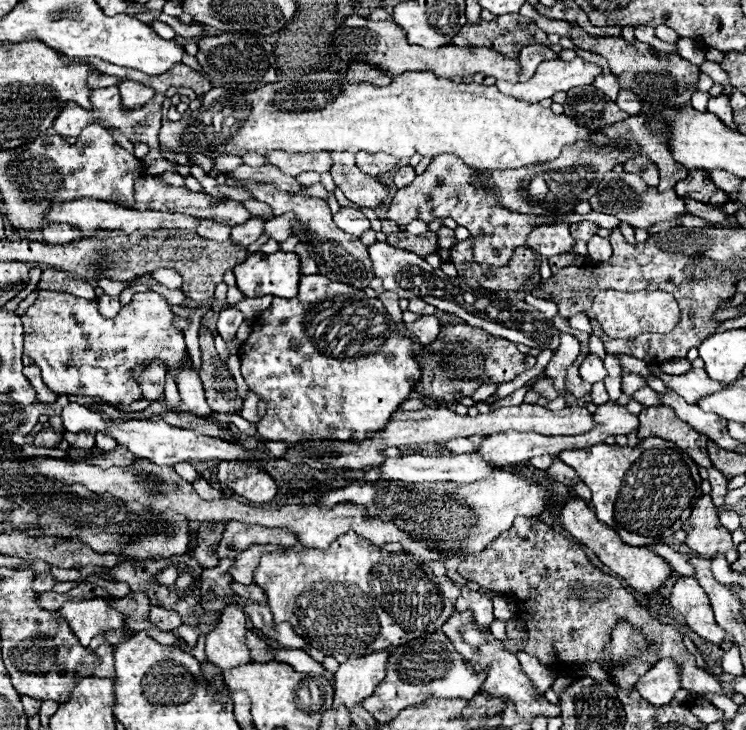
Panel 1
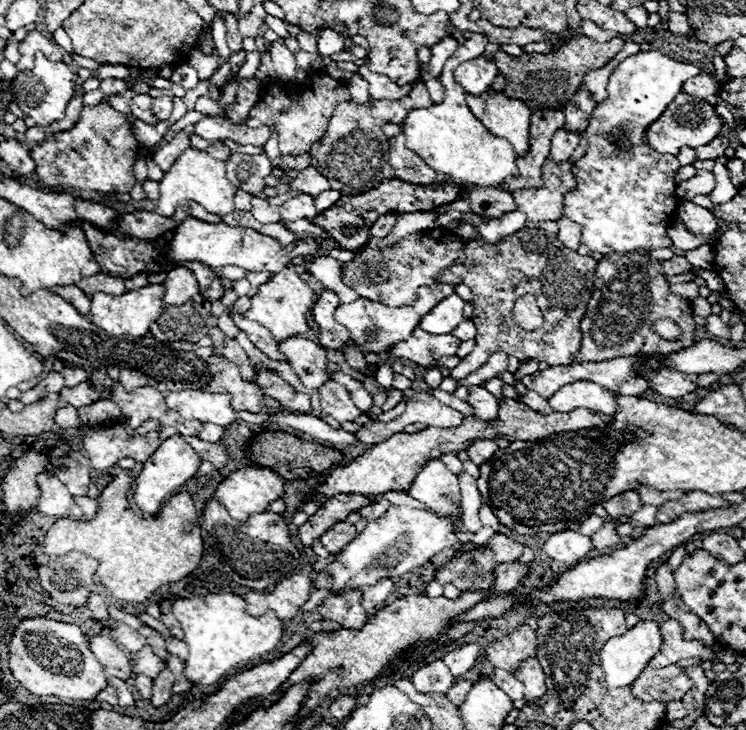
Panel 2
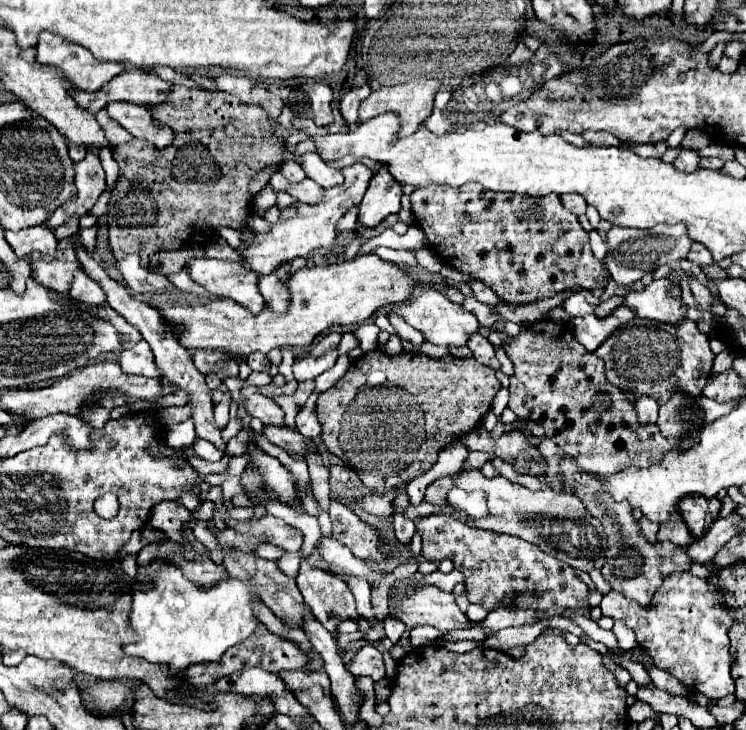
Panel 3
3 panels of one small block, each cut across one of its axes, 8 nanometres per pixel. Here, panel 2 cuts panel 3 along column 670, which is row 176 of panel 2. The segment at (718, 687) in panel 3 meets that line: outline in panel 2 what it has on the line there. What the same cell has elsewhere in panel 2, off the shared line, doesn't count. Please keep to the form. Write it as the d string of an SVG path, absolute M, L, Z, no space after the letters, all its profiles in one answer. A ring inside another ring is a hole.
M658 50L634 54L620 62L618 68L610 74L608 98L596 104L592 118L588 122L586 154L572 168L578 186L574 192L566 194L564 202L564 216L572 218L582 226L582 242L592 252L600 252L606 256L612 252L626 254L638 248L656 250L672 246L672 240L668 238L666 230L670 224L670 216L674 216L676 208L680 206L674 182L680 162L672 154L660 154L652 150L652 146L648 146L646 142L646 130L652 122L656 122L662 116L668 104L682 92L682 84L688 78L694 78L696 74L700 74L700 70L694 64L676 62Z

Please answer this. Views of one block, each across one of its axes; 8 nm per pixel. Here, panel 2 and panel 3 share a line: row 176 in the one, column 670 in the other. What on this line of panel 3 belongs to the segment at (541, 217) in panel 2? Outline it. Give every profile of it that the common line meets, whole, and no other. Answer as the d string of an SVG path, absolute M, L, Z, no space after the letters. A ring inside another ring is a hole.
M588 474L588 484L584 484L584 488L576 488L574 494L582 500L586 512L590 516L600 518L604 524L604 532L608 536L608 560L604 564L602 574L610 582L612 590L618 590L626 598L632 598L646 606L654 590L660 586L660 574L676 574L690 570L692 560L688 560L684 548L678 548L674 544L648 542L638 528L638 520L632 518L630 504L612 500L608 492L600 488L600 480L596 476Z

